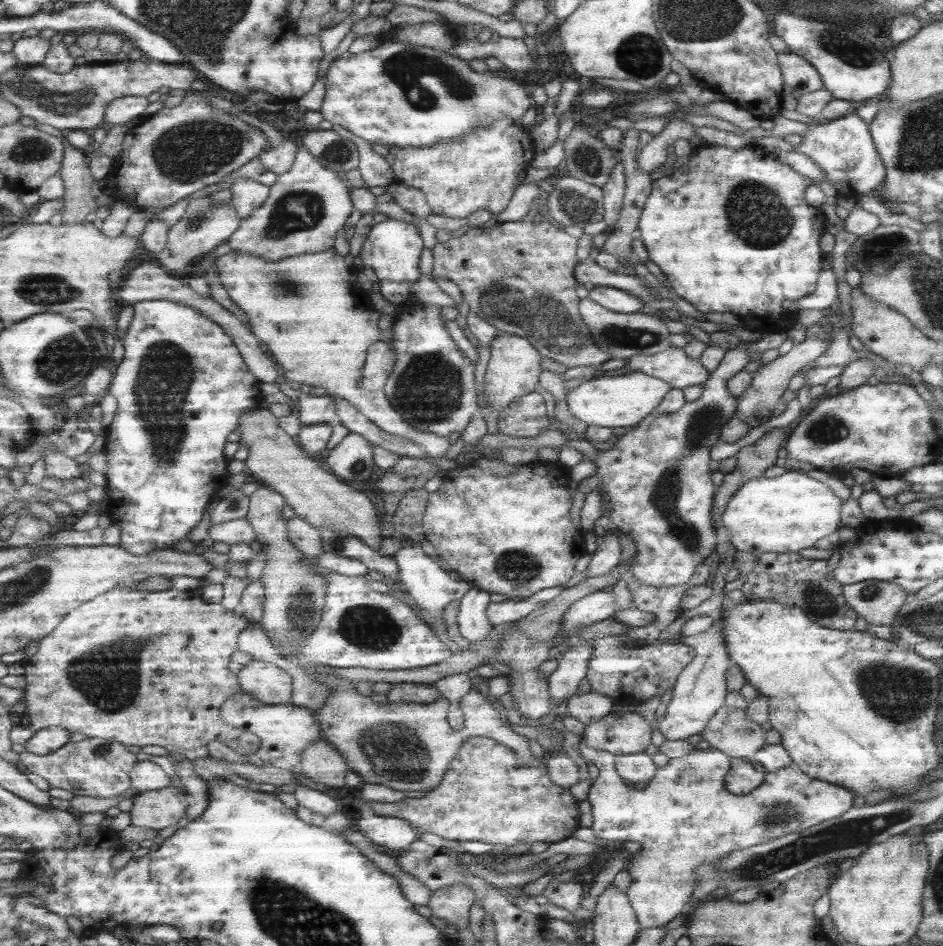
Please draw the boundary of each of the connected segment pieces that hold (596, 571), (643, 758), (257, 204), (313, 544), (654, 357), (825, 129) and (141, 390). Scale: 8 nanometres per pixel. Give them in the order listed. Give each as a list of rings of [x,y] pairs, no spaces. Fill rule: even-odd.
[[[618,530],[606,532],[604,543],[598,545],[590,565],[585,570],[588,579],[604,576],[620,563],[622,547],[617,533]]]
[[[645,752],[623,754],[615,758],[615,769],[627,782],[648,782],[656,774],[658,767]]]
[[[236,179],[237,181],[231,186],[232,193],[235,194],[233,203],[245,221],[255,210],[266,204],[272,196],[272,188],[256,180]]]
[[[300,516],[288,519],[288,538],[308,558],[324,554],[324,538],[320,530]]]
[[[673,346],[656,354],[628,358],[625,366],[659,378],[671,384],[672,388],[679,389],[703,385],[710,373],[699,359],[691,359],[682,347]]]
[[[858,114],[838,118],[826,124],[810,124],[802,137],[803,141],[796,150],[819,164],[824,174],[824,182],[832,185],[838,196],[857,200],[860,194],[875,194],[884,183],[886,167],[876,150],[869,125]]]
[[[158,299],[137,302],[135,304],[135,320],[123,340],[125,357],[115,368],[115,377],[111,388],[111,393],[118,399],[119,409],[115,421],[105,431],[104,451],[109,460],[106,476],[109,479],[107,488],[110,497],[106,513],[114,520],[114,525],[121,529],[121,548],[136,556],[148,556],[160,550],[175,549],[180,542],[189,540],[190,534],[200,526],[208,504],[212,503],[220,490],[226,488],[230,482],[230,458],[226,456],[226,446],[230,444],[231,435],[239,430],[242,417],[247,412],[252,412],[262,405],[265,396],[263,383],[251,371],[243,353],[240,352],[239,345],[235,343],[234,337],[222,325],[193,306]]]

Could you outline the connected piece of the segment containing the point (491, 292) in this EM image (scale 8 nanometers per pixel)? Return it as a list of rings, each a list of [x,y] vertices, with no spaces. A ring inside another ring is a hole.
[[[517,220],[516,222],[492,222],[489,225],[478,227],[469,230],[465,235],[457,238],[451,238],[444,243],[438,243],[433,251],[435,252],[435,269],[433,270],[432,277],[436,278],[450,278],[456,284],[461,286],[463,293],[465,294],[465,300],[471,308],[471,313],[476,314],[480,319],[488,322],[488,324],[494,326],[502,332],[514,333],[516,336],[525,337],[537,349],[543,358],[550,358],[558,364],[564,364],[567,368],[576,368],[576,366],[597,366],[602,365],[604,362],[609,360],[611,356],[602,352],[592,340],[588,328],[584,325],[582,318],[579,313],[579,302],[581,299],[576,295],[576,277],[575,277],[575,266],[579,263],[576,256],[578,239],[572,237],[560,229],[553,222],[542,221],[538,224],[534,223],[534,220]]]

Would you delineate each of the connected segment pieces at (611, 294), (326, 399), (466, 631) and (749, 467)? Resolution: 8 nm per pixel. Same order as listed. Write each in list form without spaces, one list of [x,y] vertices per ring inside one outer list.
[[[595,286],[590,291],[588,298],[617,313],[638,313],[644,305],[643,300],[636,295],[631,295],[619,288],[605,286]]]
[[[299,391],[299,402],[302,426],[340,423],[338,405],[332,394],[316,396]]]
[[[476,586],[461,601],[458,622],[462,636],[470,643],[486,638],[490,629],[494,628],[486,617],[486,608],[490,603],[490,593]]]
[[[772,428],[753,444],[740,448],[734,472],[725,475],[714,495],[712,520],[717,527],[721,526],[720,517],[724,507],[735,492],[748,480],[767,474],[766,471],[775,464],[778,450],[784,447],[789,433],[790,428]]]

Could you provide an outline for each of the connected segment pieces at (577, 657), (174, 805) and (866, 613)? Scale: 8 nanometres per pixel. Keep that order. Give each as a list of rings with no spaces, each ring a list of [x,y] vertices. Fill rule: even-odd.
[[[571,639],[570,650],[558,661],[558,668],[548,676],[549,695],[563,705],[586,678],[588,661],[592,657],[592,643],[586,639]]]
[[[169,787],[141,793],[130,811],[132,825],[144,828],[164,830],[178,824],[190,807],[188,791],[178,787]]]
[[[860,582],[843,588],[846,604],[858,618],[874,626],[891,626],[907,598],[904,589],[888,582]]]

